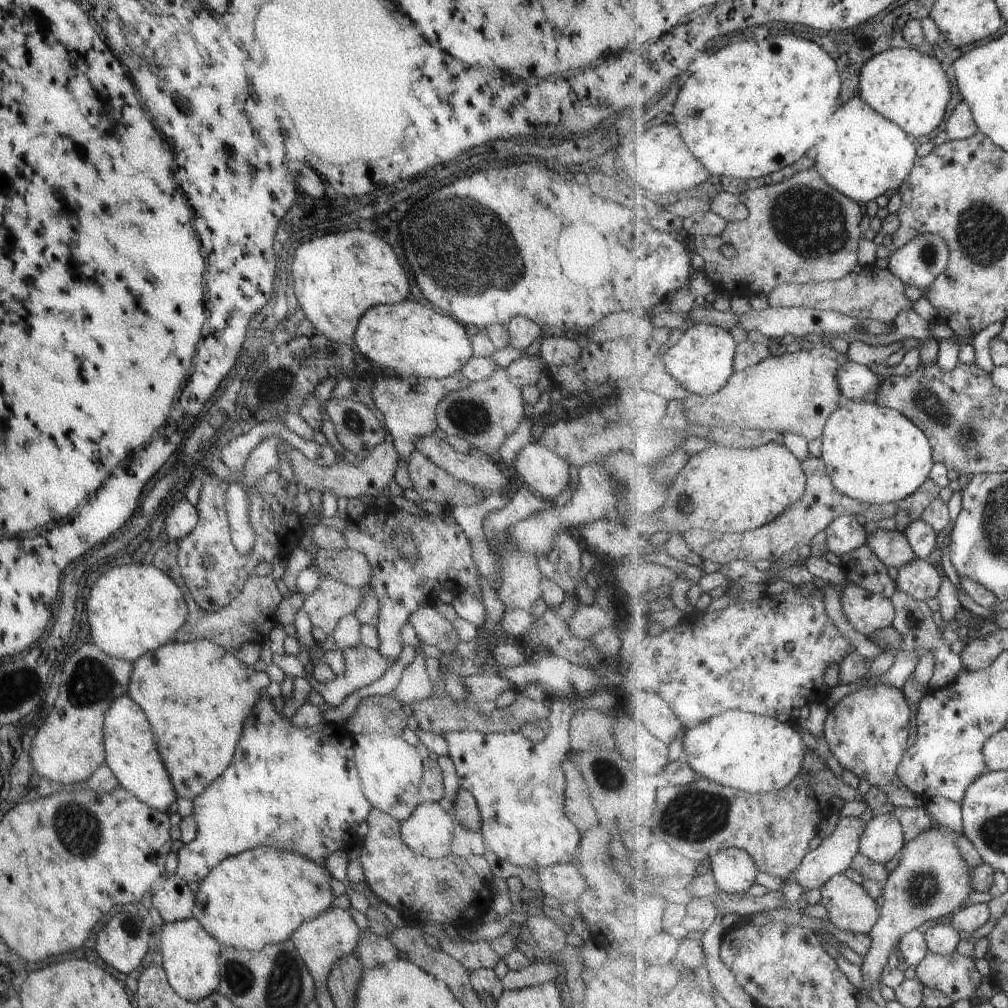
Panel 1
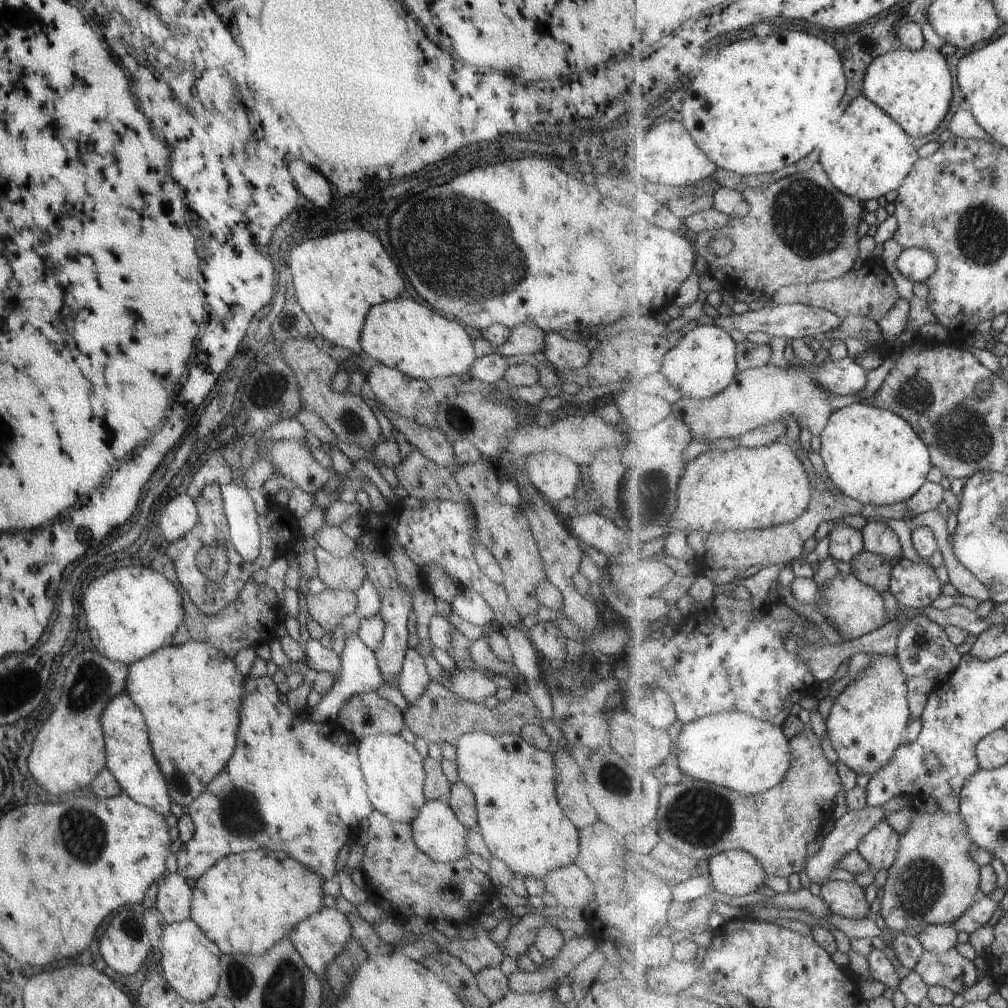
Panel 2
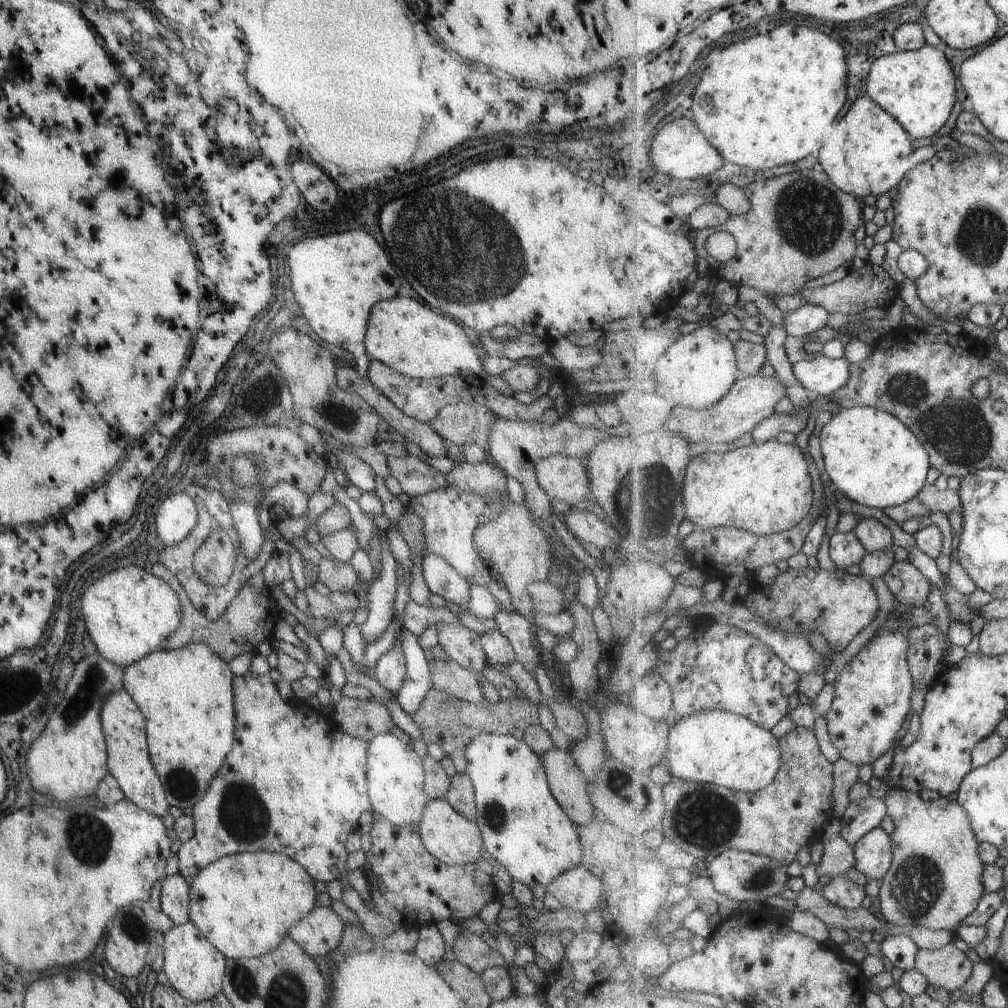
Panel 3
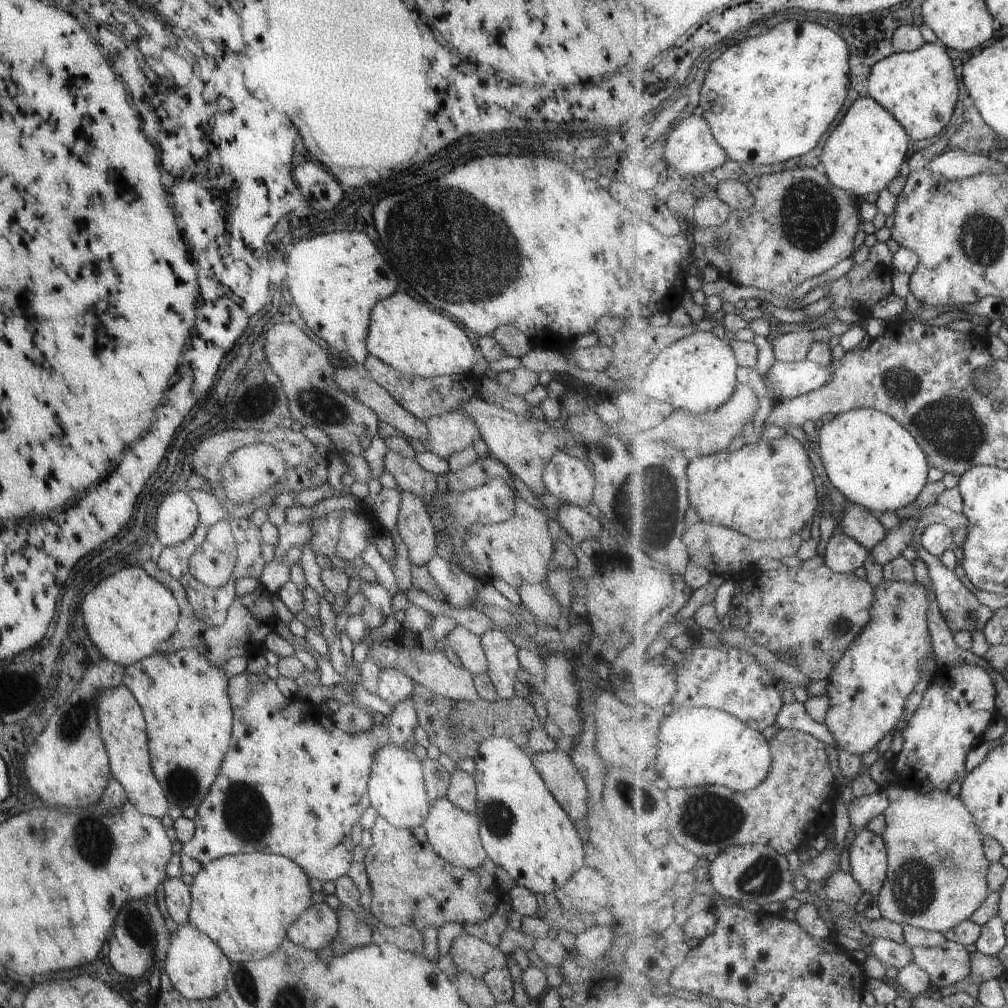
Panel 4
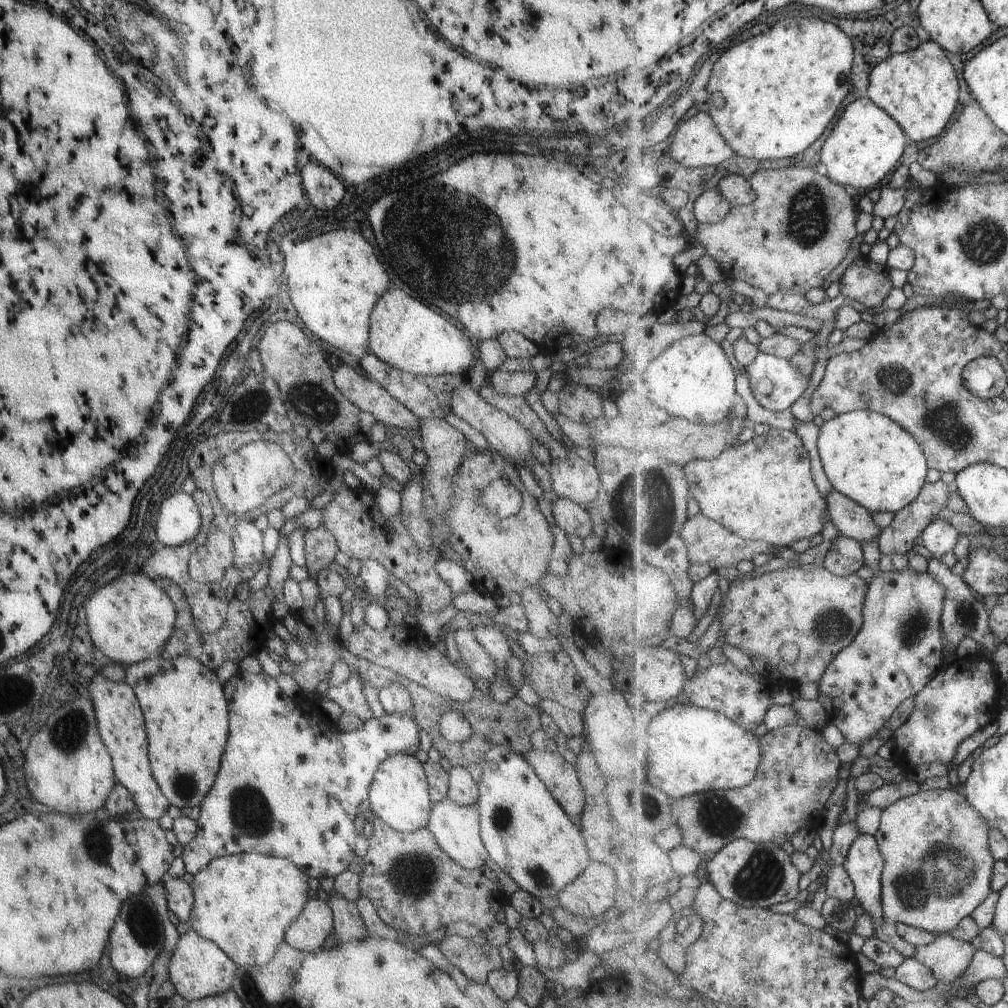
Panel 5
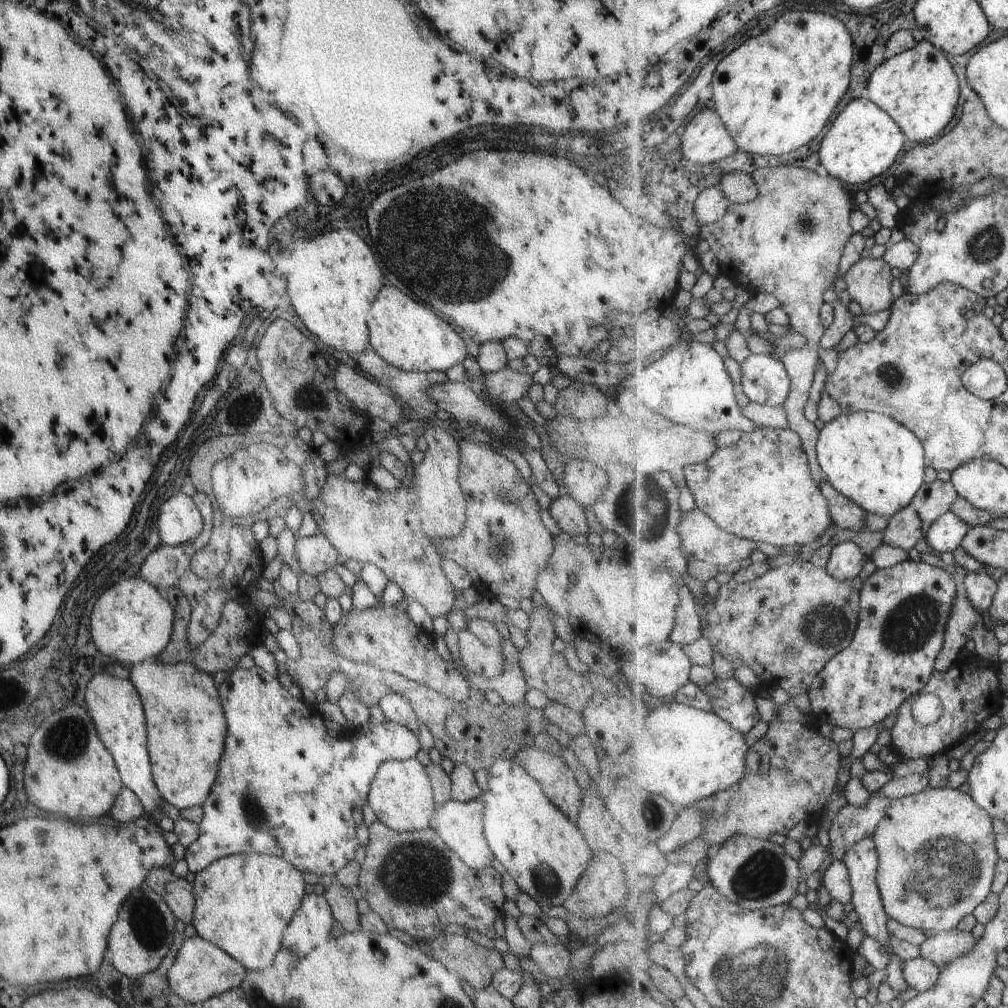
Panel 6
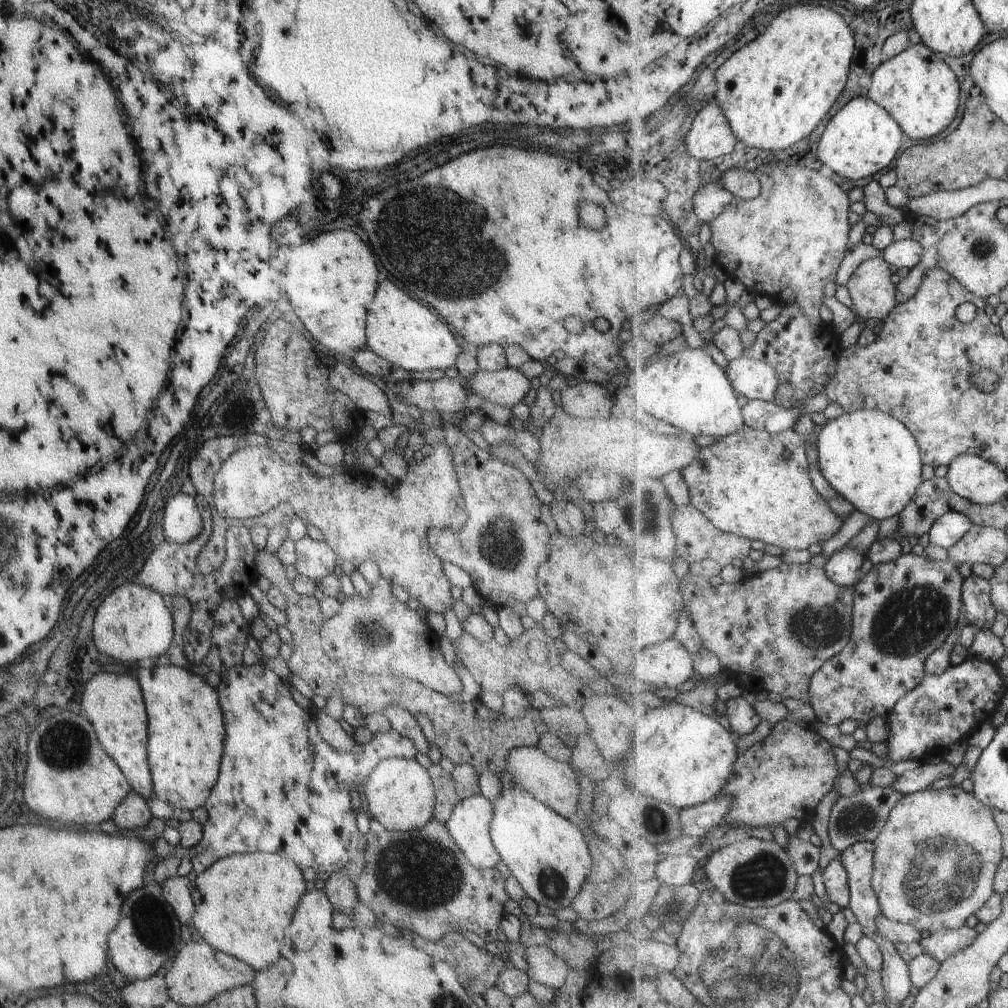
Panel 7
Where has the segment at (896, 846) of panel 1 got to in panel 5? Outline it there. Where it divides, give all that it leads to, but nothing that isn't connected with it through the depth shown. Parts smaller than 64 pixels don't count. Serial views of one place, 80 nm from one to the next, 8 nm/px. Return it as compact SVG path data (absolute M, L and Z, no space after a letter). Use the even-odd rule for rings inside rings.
M861 833L842 863L856 886L856 898L872 919L873 930L889 922L884 915L882 898L885 859L875 835Z

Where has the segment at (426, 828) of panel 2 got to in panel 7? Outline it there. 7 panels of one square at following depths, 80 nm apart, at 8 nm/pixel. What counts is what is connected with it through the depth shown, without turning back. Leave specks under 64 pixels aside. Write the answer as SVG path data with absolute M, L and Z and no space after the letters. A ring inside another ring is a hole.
M479 792L472 797L459 801L453 807L449 818L443 822L455 846L459 847L468 863L476 869L492 869L500 860L498 854L494 851L492 840L489 836L492 810L492 803Z

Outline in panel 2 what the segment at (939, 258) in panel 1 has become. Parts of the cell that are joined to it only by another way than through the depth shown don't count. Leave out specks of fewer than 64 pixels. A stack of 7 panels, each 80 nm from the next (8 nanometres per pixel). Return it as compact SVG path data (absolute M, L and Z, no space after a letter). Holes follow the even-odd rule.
M913 247L904 249L895 265L899 272L912 282L925 282L938 269L938 260L932 251Z

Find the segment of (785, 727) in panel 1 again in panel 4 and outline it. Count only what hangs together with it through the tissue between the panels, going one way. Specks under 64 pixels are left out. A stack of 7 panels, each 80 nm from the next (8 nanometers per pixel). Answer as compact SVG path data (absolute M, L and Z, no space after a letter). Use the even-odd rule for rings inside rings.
M673 709L662 720L658 739L657 770L673 788L721 785L746 791L759 786L772 770L772 750L763 734L721 709Z

